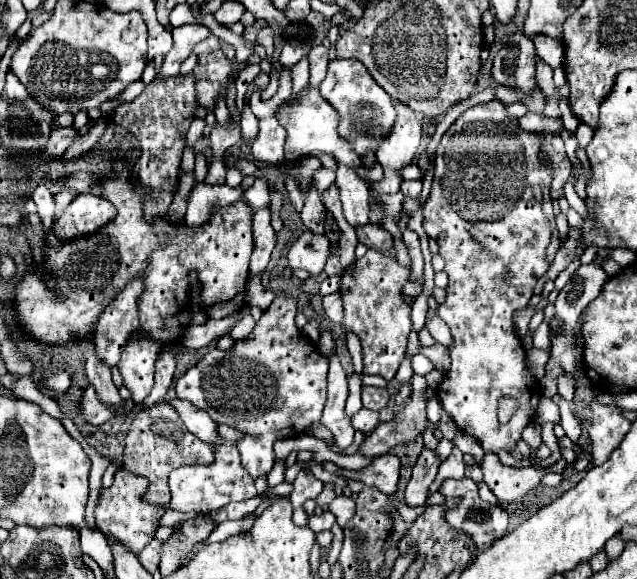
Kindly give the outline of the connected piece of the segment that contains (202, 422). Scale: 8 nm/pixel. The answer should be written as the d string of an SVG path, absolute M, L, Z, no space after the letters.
M180 398L170 400L170 404L176 408L182 422L186 424L186 428L192 434L196 434L200 440L204 440L204 442L208 442L212 446L216 444L216 440L218 440L218 424L212 422L208 412L202 412L202 410L194 408L194 404L188 404L186 400L180 400Z

